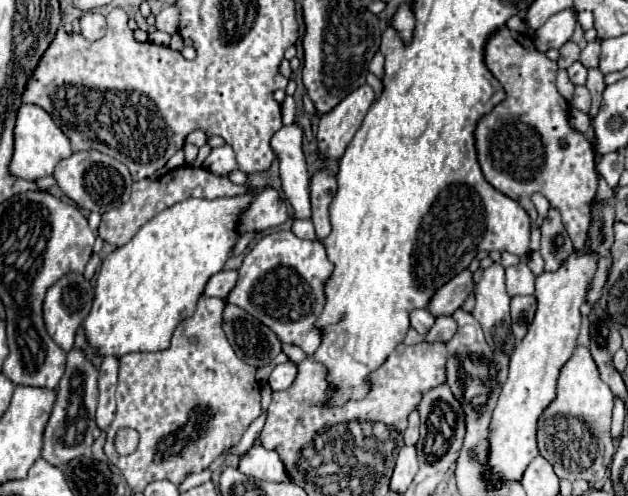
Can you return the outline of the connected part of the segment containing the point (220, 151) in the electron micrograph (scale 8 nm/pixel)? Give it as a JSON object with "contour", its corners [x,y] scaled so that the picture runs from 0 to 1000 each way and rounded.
{"contour":[[[366,292],[357,296],[344,296],[338,300],[338,308],[328,317],[328,325],[322,329],[325,341],[338,345],[341,353],[354,353],[360,357],[363,349],[369,349],[373,341],[379,341],[379,329],[373,321],[373,304]]]}

